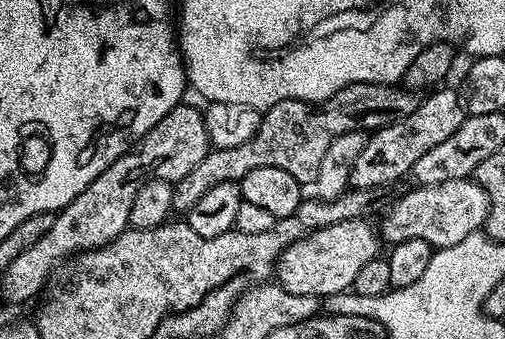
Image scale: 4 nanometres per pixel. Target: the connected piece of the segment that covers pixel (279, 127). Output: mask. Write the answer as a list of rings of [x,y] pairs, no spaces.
[[[392,83],[348,85],[319,103],[295,99],[280,101],[262,112],[260,125],[248,141],[231,147],[214,147],[206,154],[204,161],[200,161],[200,165],[195,165],[185,177],[180,177],[173,184],[174,211],[190,211],[192,205],[208,193],[208,189],[213,189],[215,185],[238,183],[252,169],[261,167],[284,169],[284,173],[292,173],[298,183],[309,185],[314,182],[328,145],[332,145],[340,133],[373,133],[379,127],[387,127],[408,117],[408,113],[416,113],[419,102],[419,92]]]

